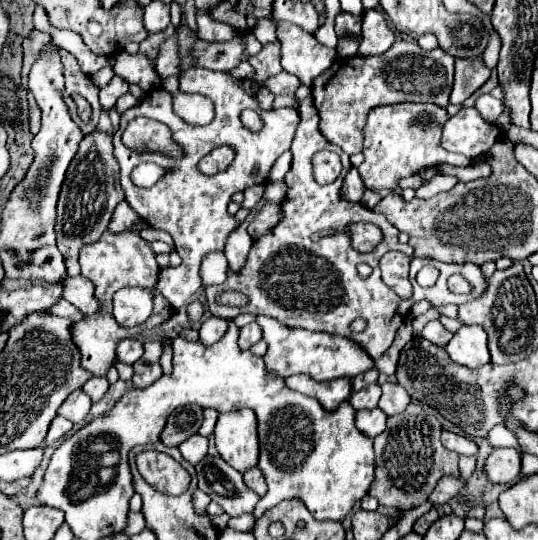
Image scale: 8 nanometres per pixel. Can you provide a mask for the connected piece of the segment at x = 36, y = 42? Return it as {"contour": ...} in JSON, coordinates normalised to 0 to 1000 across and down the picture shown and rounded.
{"contour":[[[61,56],[61,59],[43,74],[43,100],[46,100],[46,104],[43,104],[43,133],[39,133],[39,144],[43,144],[43,148],[50,148],[54,130],[58,130],[61,115],[72,107],[80,85],[99,85],[99,89],[106,89],[106,85],[99,81],[95,67],[84,63],[84,59],[72,59],[72,56]]]}

